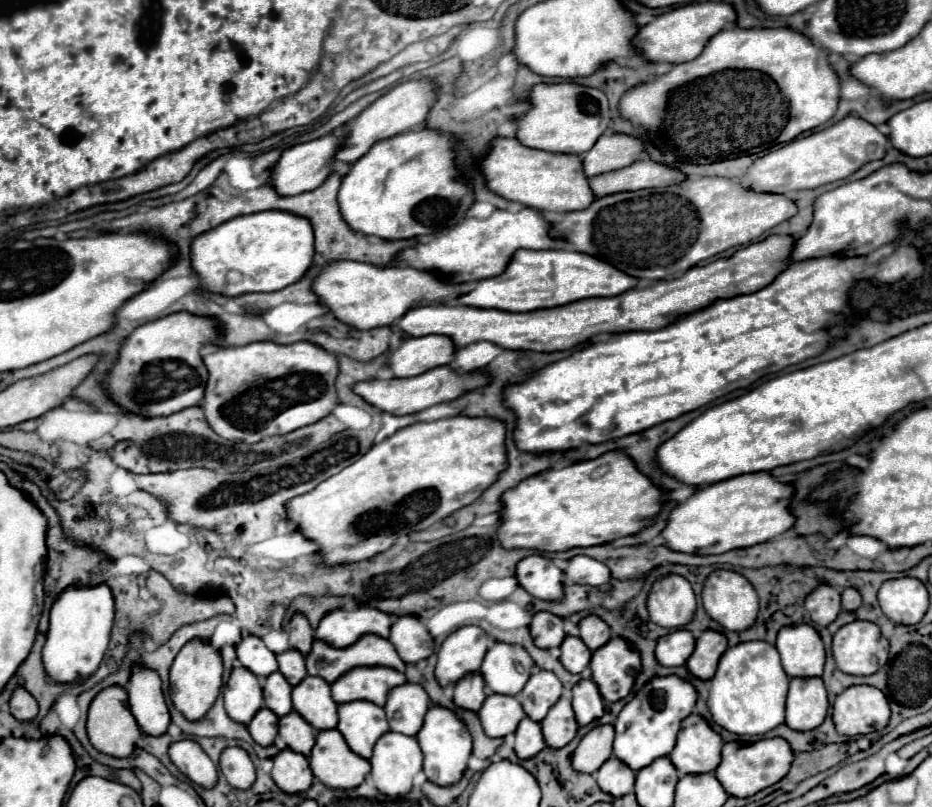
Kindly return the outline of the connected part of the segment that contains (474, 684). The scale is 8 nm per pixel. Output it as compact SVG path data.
M469 673L463 679L459 679L455 683L453 701L457 703L457 707L463 707L463 709L477 713L485 701L485 681L481 679L481 675Z

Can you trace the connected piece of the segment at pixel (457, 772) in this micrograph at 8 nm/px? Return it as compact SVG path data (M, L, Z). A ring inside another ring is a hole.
M429 707L429 715L425 715L425 723L421 731L415 735L421 751L425 755L423 771L429 781L437 785L451 785L461 779L461 773L467 767L467 759L471 755L471 735L465 723L453 715L453 711L445 711L445 707Z

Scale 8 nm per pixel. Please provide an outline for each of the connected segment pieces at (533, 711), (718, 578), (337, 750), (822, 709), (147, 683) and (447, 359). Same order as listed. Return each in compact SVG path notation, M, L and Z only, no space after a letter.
M541 669L529 677L517 699L523 705L527 717L539 723L561 695L563 695L563 685L557 679L557 675Z
M715 569L707 577L701 599L703 599L703 607L705 607L707 615L711 619L719 621L729 631L743 631L747 627L751 627L757 617L757 611L759 611L759 599L757 599L757 593L753 591L753 585L741 573L727 571L727 569Z
M325 729L315 735L309 763L313 775L331 789L353 789L371 769L367 759L349 749L337 729Z
M791 679L785 723L795 731L809 731L823 723L829 709L823 679Z
M133 663L125 691L129 695L129 709L137 719L141 731L147 735L163 735L171 719L161 689L161 677Z
M445 335L407 337L399 349L389 353L387 367L393 369L395 377L415 377L451 363L455 351L453 341L445 339Z

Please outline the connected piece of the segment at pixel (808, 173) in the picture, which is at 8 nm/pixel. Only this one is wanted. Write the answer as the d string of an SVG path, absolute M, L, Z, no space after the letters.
M849 115L823 131L795 139L783 145L781 149L757 159L751 165L751 169L741 177L741 183L749 189L767 193L791 193L795 189L815 189L825 183L845 179L871 161L883 159L887 145L889 137L879 133L879 129L873 123Z

